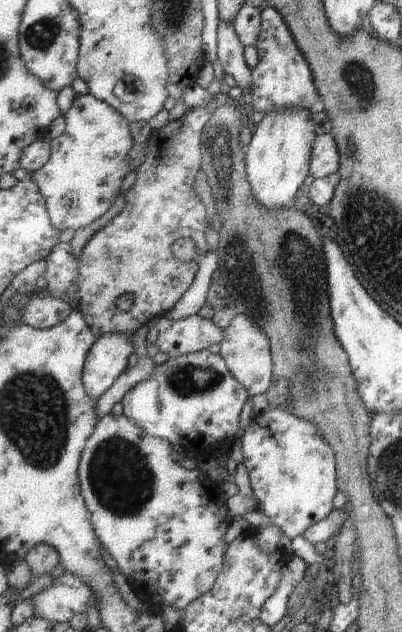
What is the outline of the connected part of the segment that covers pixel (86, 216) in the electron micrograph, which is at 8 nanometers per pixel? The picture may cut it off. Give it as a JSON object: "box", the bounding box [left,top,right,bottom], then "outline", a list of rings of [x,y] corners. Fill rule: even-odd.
{"box":[33,94,135,232],"outline":[[[93,94],[74,96],[71,107],[65,112],[65,133],[51,142],[51,157],[49,162],[33,173],[33,181],[37,183],[41,194],[44,195],[48,206],[49,218],[52,218],[53,226],[59,232],[72,228],[77,231],[101,218],[119,196],[119,190],[123,188],[123,182],[127,174],[131,172],[131,150],[135,146],[135,140],[129,130],[129,122],[124,119],[113,106],[102,102]]]}

